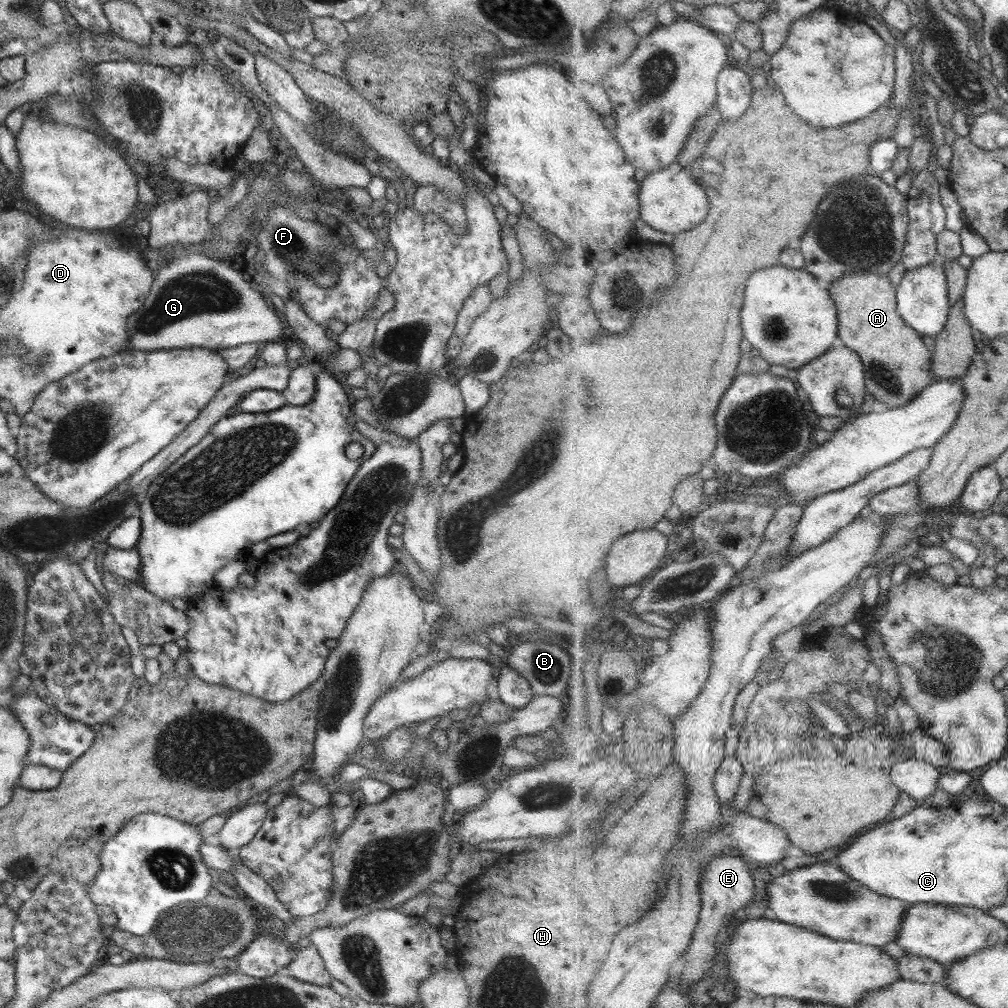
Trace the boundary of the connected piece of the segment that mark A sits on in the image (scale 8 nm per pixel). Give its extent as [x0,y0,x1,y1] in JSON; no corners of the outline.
[829,272,936,408]

